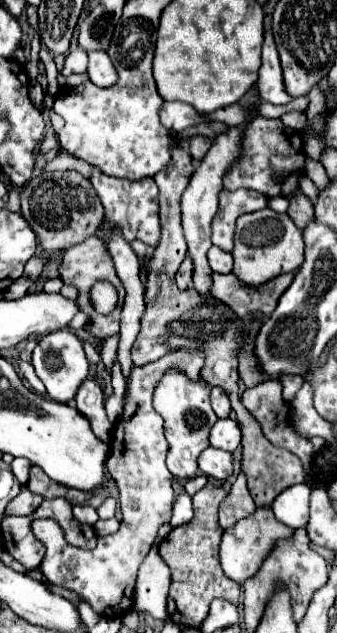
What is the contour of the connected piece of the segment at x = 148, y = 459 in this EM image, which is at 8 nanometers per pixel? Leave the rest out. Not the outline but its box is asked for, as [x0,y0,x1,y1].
[31,349,205,617]

